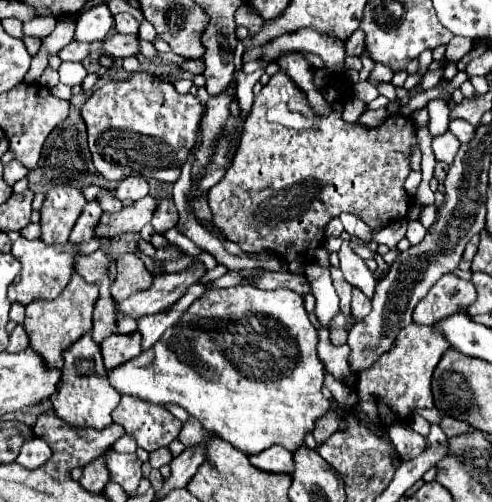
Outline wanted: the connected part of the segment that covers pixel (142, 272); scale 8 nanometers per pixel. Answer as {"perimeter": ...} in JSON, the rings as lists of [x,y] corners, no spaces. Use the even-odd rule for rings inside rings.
{"perimeter":[[[124,254],[118,258],[118,278],[116,284],[110,286],[112,298],[116,302],[122,302],[134,292],[150,288],[150,282],[154,276],[146,270],[144,262],[140,260],[138,254]]]}

